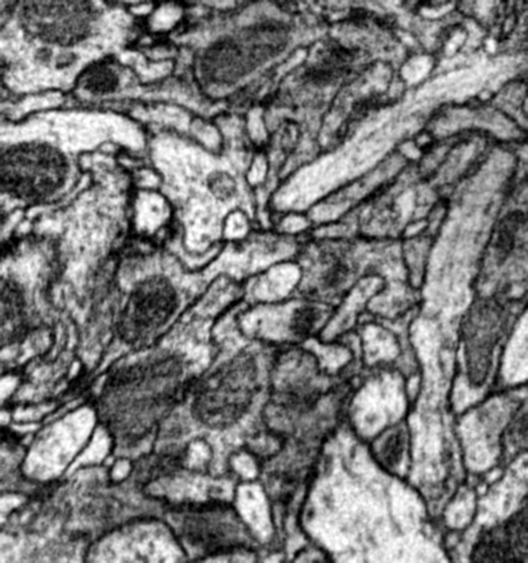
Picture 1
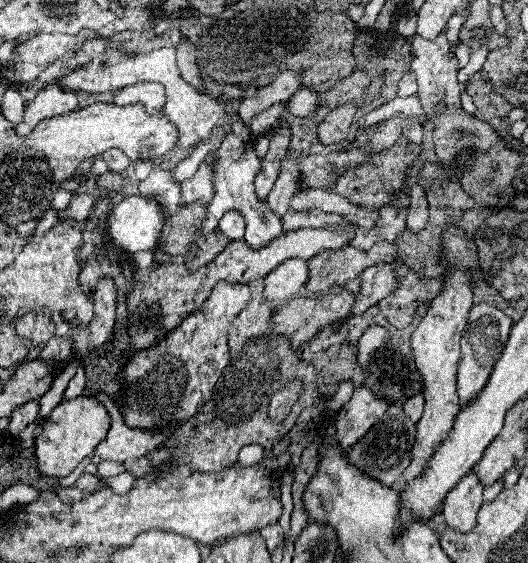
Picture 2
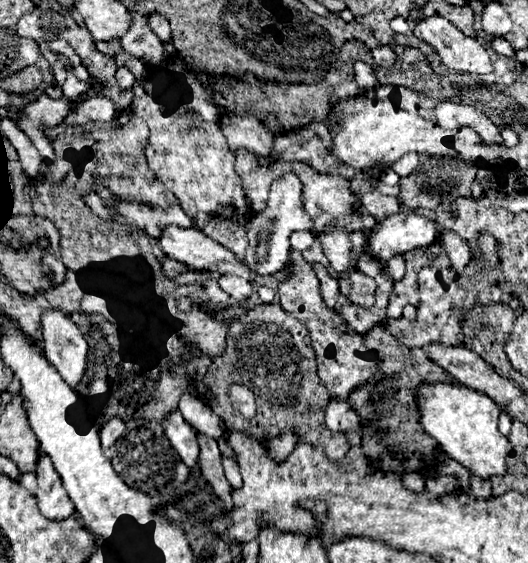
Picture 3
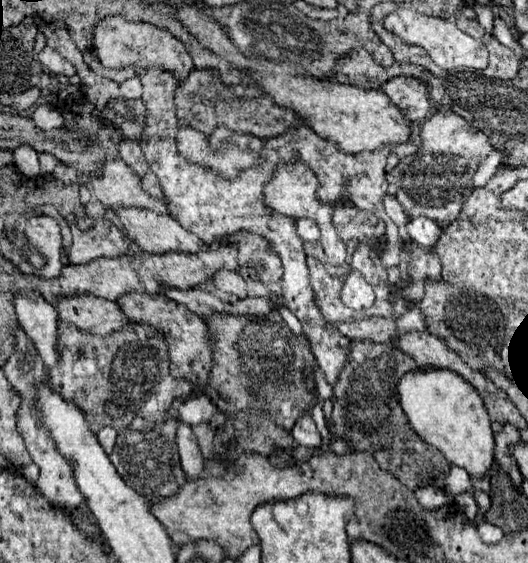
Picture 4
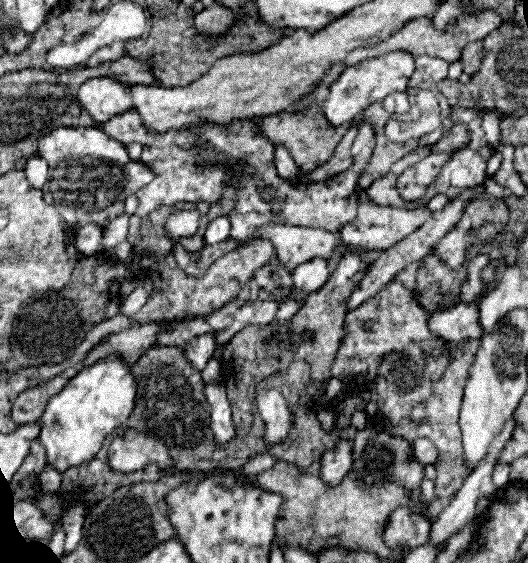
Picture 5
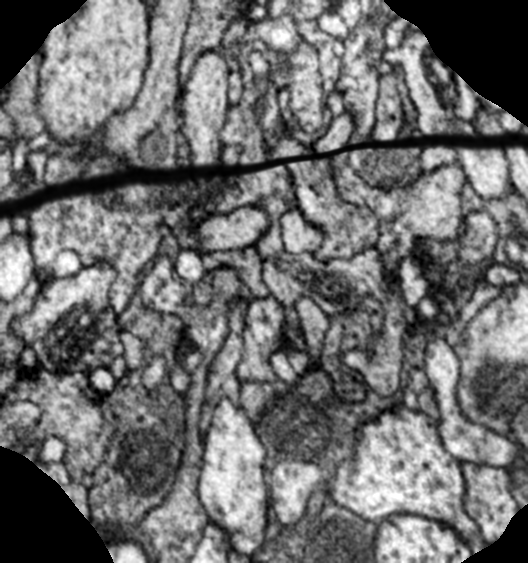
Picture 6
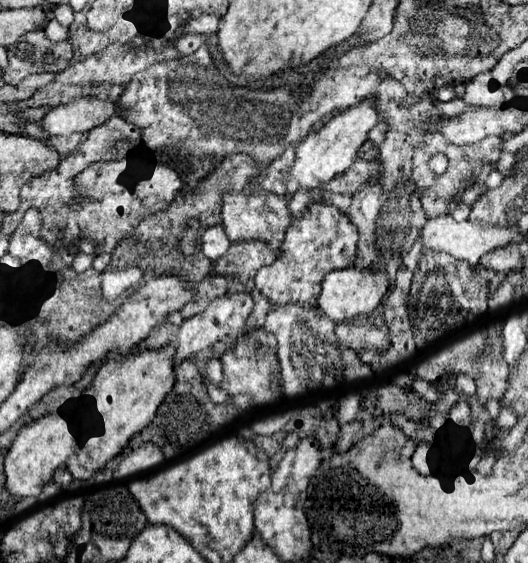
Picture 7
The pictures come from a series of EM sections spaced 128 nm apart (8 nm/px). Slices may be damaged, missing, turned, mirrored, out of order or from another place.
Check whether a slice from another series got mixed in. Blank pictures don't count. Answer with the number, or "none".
none

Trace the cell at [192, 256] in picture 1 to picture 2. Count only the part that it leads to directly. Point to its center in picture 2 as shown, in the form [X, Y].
[210, 246]

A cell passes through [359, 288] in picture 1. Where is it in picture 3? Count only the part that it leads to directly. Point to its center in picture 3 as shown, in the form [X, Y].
[86, 242]

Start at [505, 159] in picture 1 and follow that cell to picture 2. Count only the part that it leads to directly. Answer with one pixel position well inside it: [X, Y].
[435, 344]

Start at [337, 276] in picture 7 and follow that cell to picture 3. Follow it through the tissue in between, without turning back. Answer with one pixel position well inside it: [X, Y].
[240, 288]

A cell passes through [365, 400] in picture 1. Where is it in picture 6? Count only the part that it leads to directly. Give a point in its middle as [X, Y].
[463, 440]

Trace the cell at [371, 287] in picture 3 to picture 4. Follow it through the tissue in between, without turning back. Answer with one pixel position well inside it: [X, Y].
[356, 295]

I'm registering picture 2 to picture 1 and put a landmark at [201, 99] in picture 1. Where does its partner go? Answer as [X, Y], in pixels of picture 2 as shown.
[198, 90]

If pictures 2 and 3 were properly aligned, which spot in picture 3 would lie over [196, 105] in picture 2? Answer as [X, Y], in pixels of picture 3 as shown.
[335, 116]

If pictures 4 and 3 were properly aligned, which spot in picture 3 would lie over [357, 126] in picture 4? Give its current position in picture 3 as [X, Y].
[357, 131]

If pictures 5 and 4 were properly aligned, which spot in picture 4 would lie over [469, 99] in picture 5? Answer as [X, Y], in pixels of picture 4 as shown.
[60, 100]

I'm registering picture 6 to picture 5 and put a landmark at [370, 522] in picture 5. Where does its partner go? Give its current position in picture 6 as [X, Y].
[509, 367]

